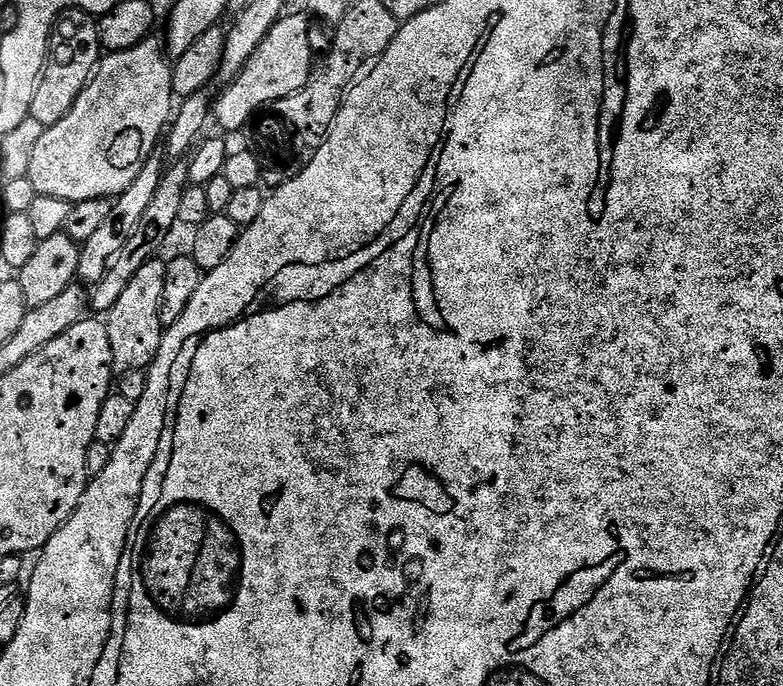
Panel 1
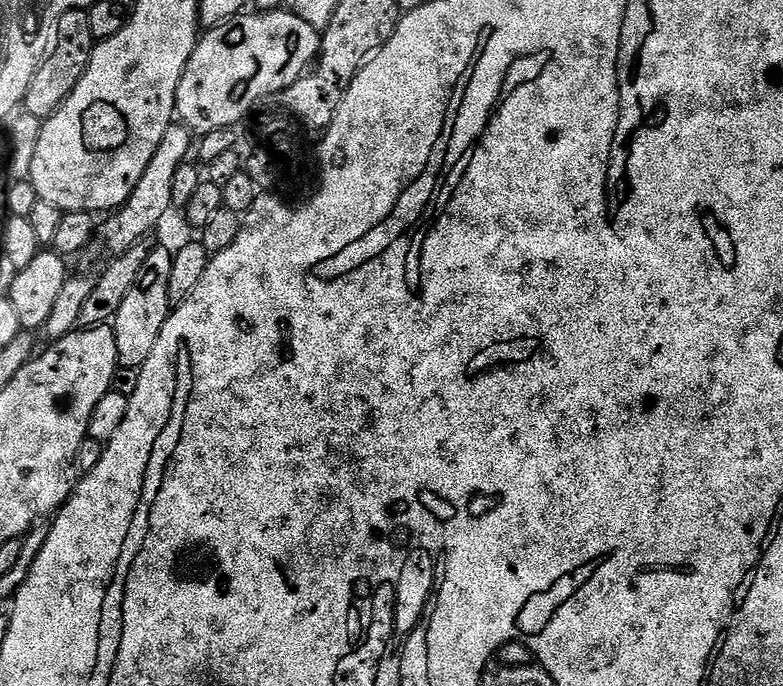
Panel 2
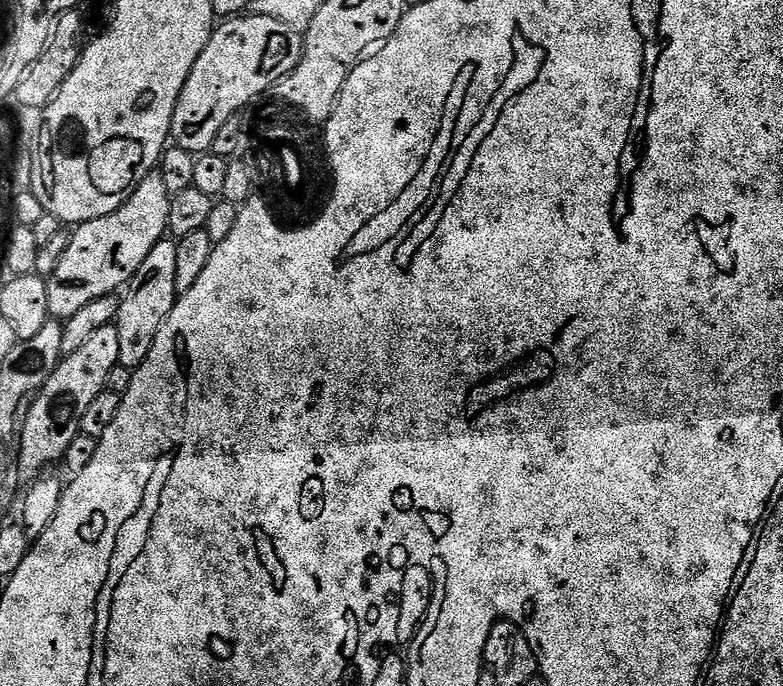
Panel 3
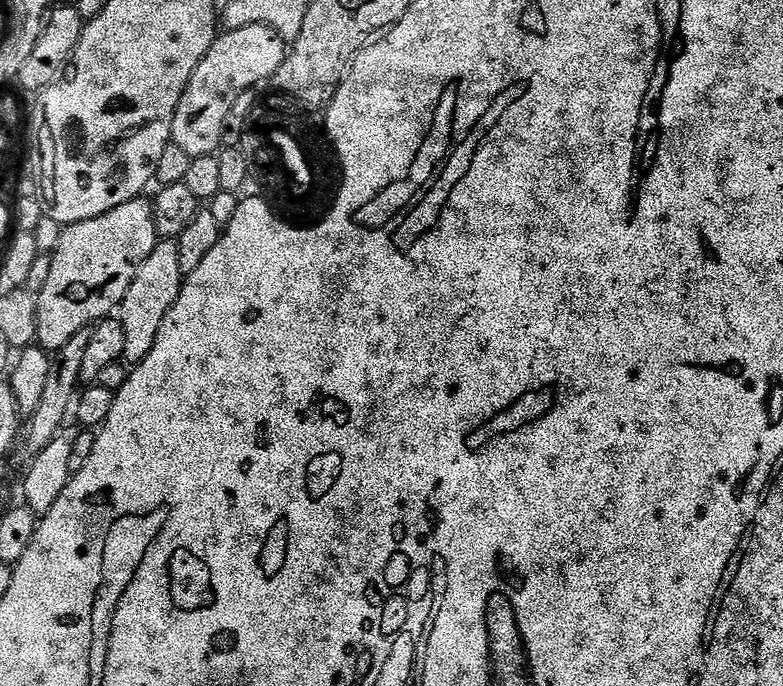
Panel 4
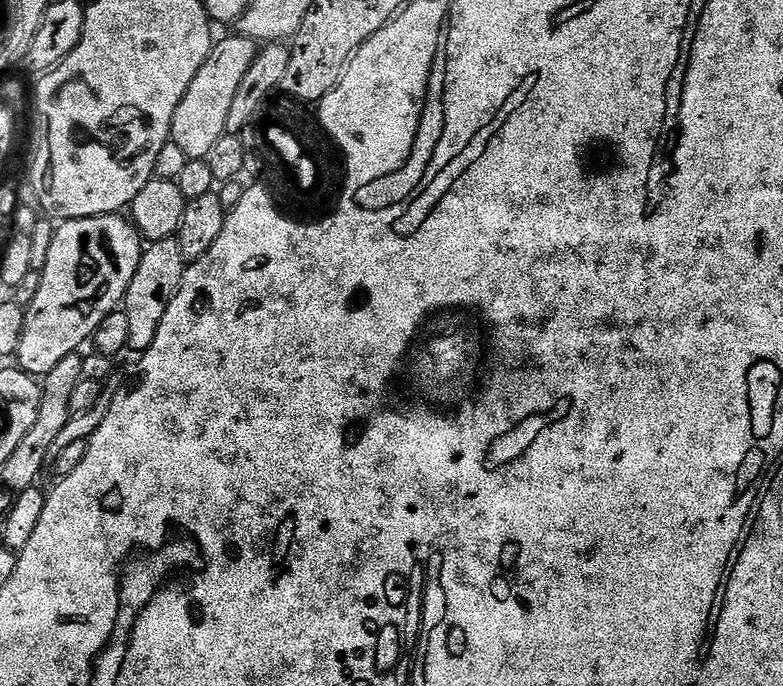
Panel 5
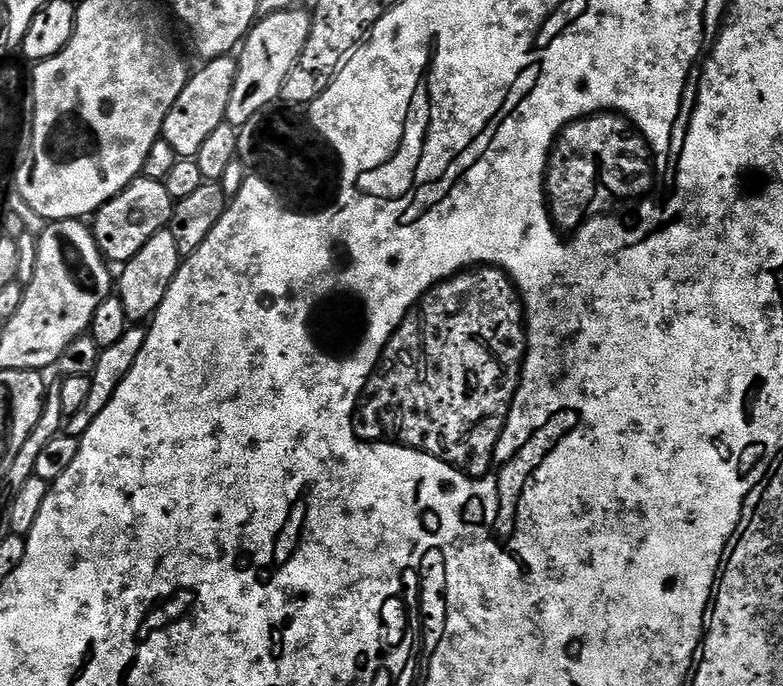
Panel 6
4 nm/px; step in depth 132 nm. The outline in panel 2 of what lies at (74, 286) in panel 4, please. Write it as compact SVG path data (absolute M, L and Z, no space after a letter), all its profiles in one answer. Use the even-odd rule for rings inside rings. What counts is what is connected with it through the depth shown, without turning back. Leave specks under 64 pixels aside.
M173 122L166 130L162 142L158 142L158 150L154 150L154 158L150 158L150 166L146 166L146 174L138 178L138 186L130 194L130 198L124 203L123 208L113 211L107 217L108 220L99 225L99 239L104 239L106 247L112 254L119 254L130 250L140 240L149 234L155 233L158 220L162 214L173 208L172 183L174 174L178 174L178 166L182 166L189 159L188 151L194 148L194 136L187 128Z

